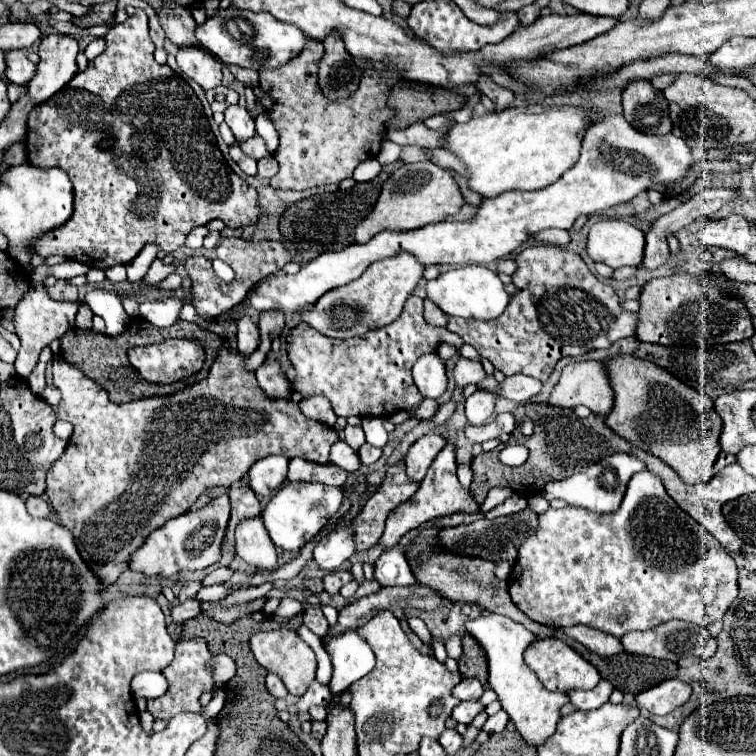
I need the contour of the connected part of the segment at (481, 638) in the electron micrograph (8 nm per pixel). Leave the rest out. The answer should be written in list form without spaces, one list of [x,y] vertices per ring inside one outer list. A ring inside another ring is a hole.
[[[490,613],[488,617],[470,619],[466,623],[466,631],[486,651],[490,687],[498,693],[498,701],[500,701],[502,709],[510,715],[510,719],[514,721],[522,739],[532,747],[544,745],[544,741],[548,741],[548,737],[552,737],[552,733],[556,731],[556,723],[560,719],[560,709],[568,703],[568,695],[544,689],[544,685],[540,683],[536,673],[524,663],[524,659],[522,659],[524,649],[530,643],[534,643],[538,636],[534,635],[532,631],[528,631],[524,625],[512,621],[510,617],[496,615],[496,613]]]

